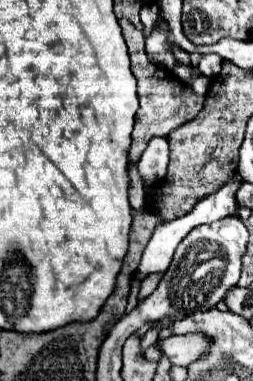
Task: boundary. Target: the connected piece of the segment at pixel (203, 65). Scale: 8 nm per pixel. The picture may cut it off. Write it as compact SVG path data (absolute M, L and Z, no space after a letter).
M207 54L207 56L203 56L201 62L199 62L199 70L201 70L203 76L213 78L213 76L219 74L219 70L221 70L221 62L223 62L221 56L217 56L217 54Z

